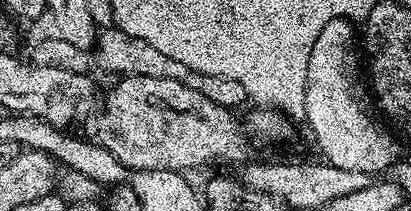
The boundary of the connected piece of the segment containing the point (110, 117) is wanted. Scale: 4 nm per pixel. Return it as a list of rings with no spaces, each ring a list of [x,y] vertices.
[[[146,75],[122,76],[117,81],[102,102],[96,142],[128,169],[189,172],[209,162],[242,164],[251,157],[251,139],[243,123],[234,119],[235,111],[213,103],[196,87]]]

